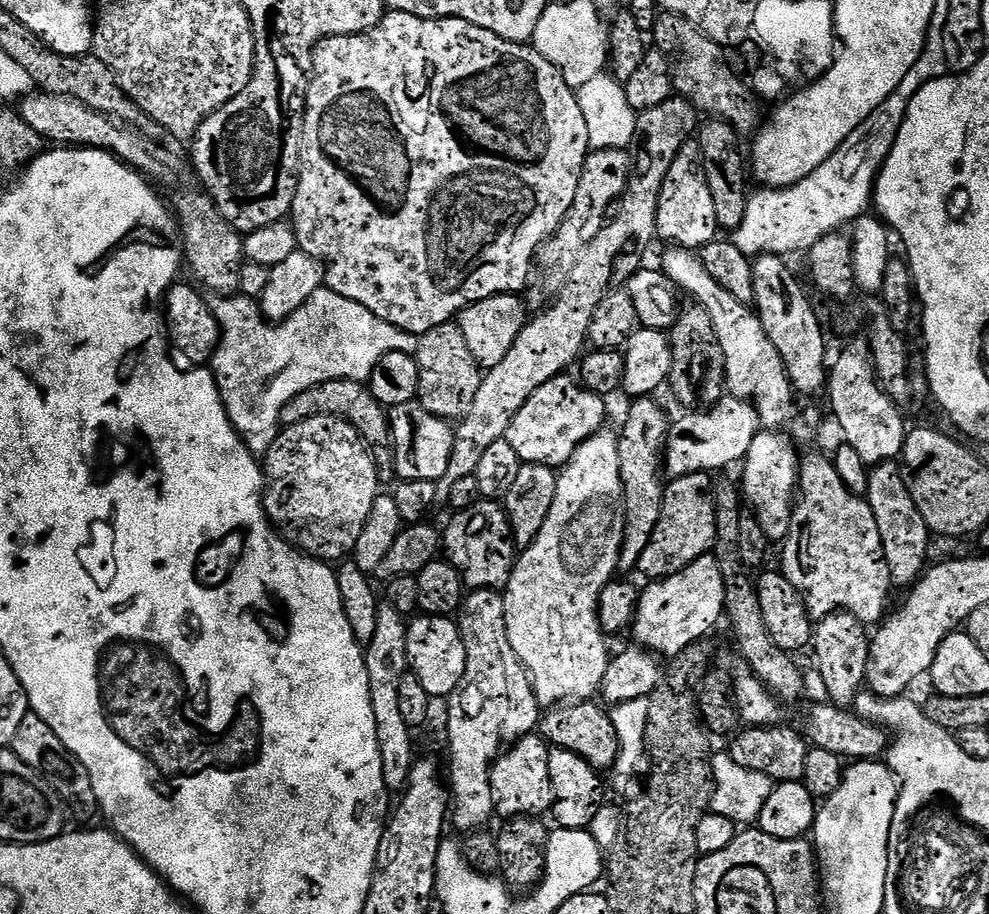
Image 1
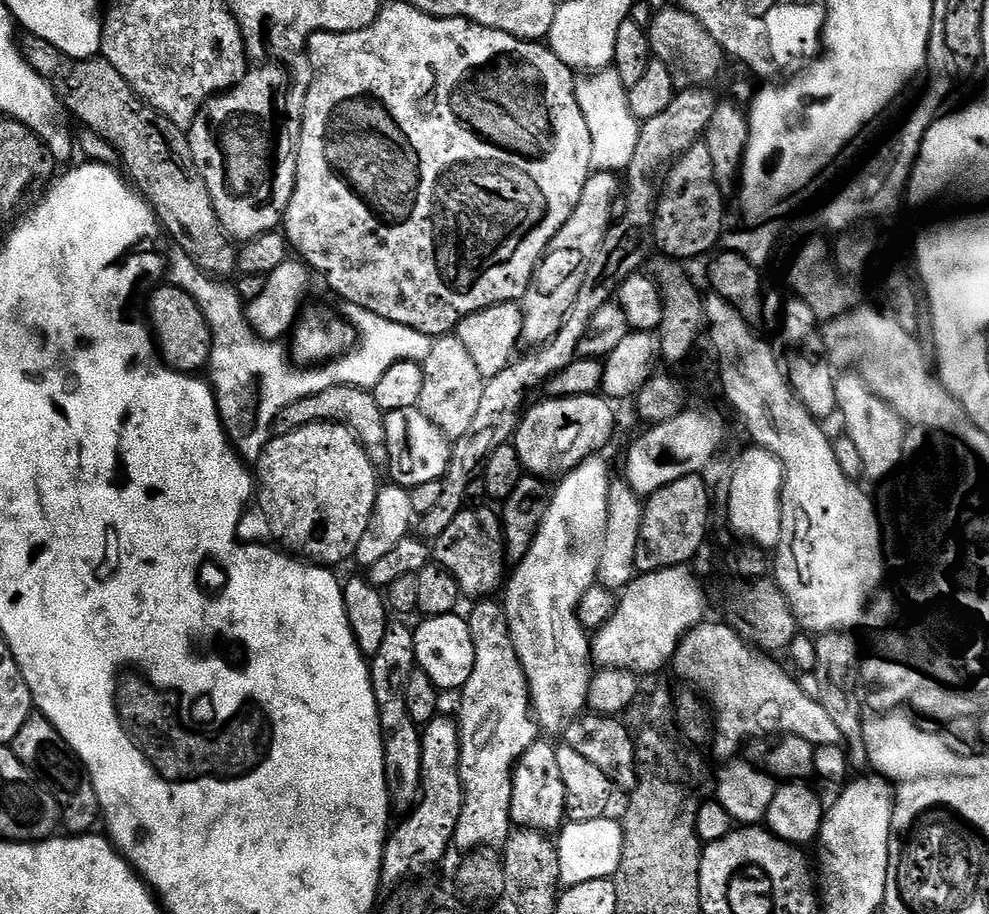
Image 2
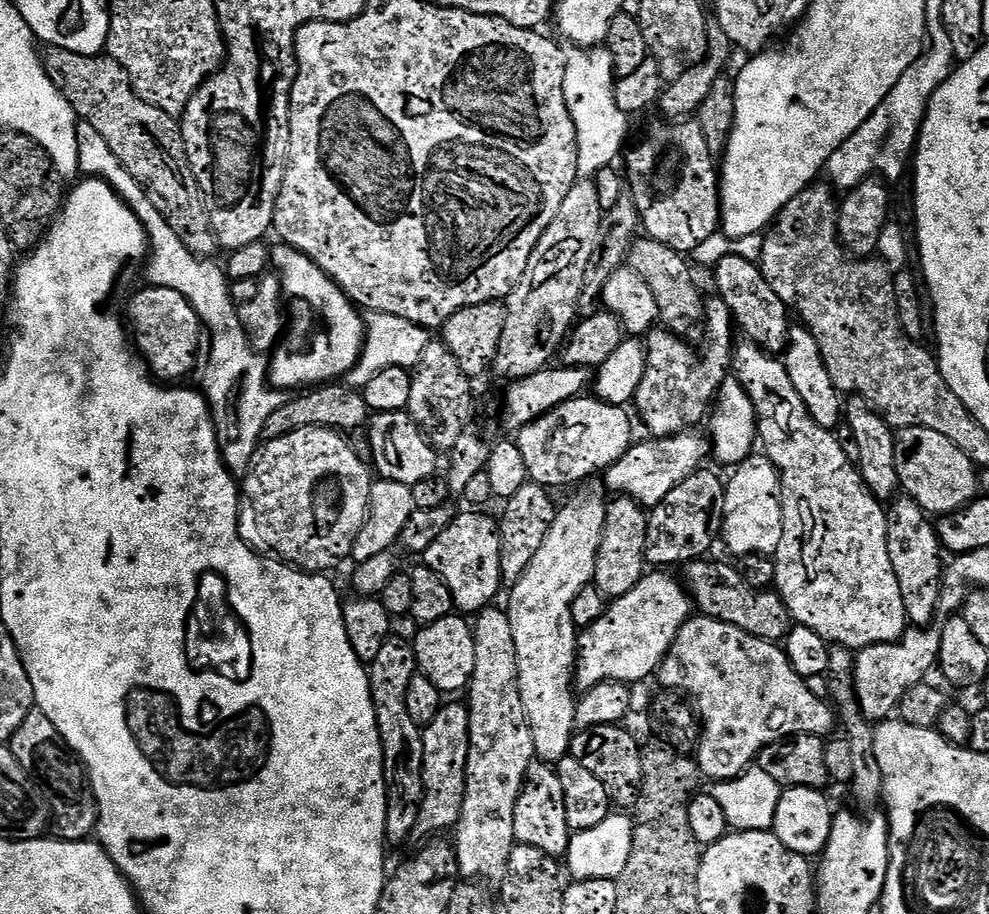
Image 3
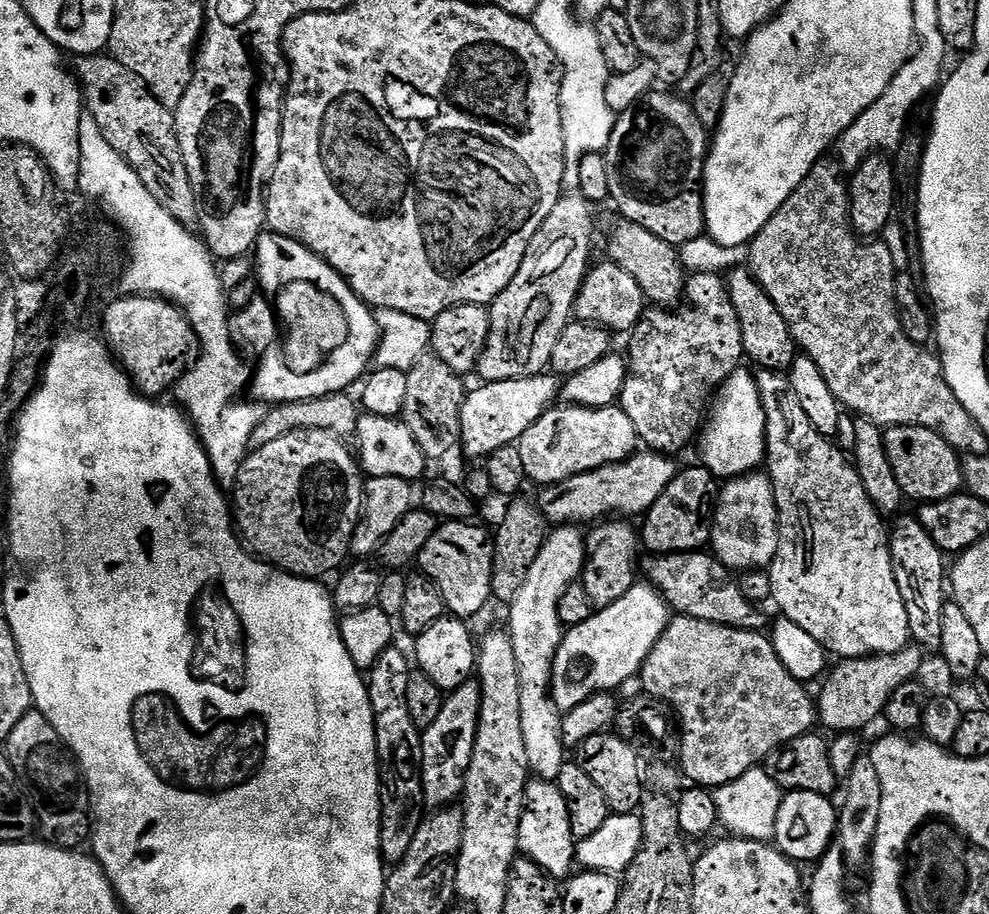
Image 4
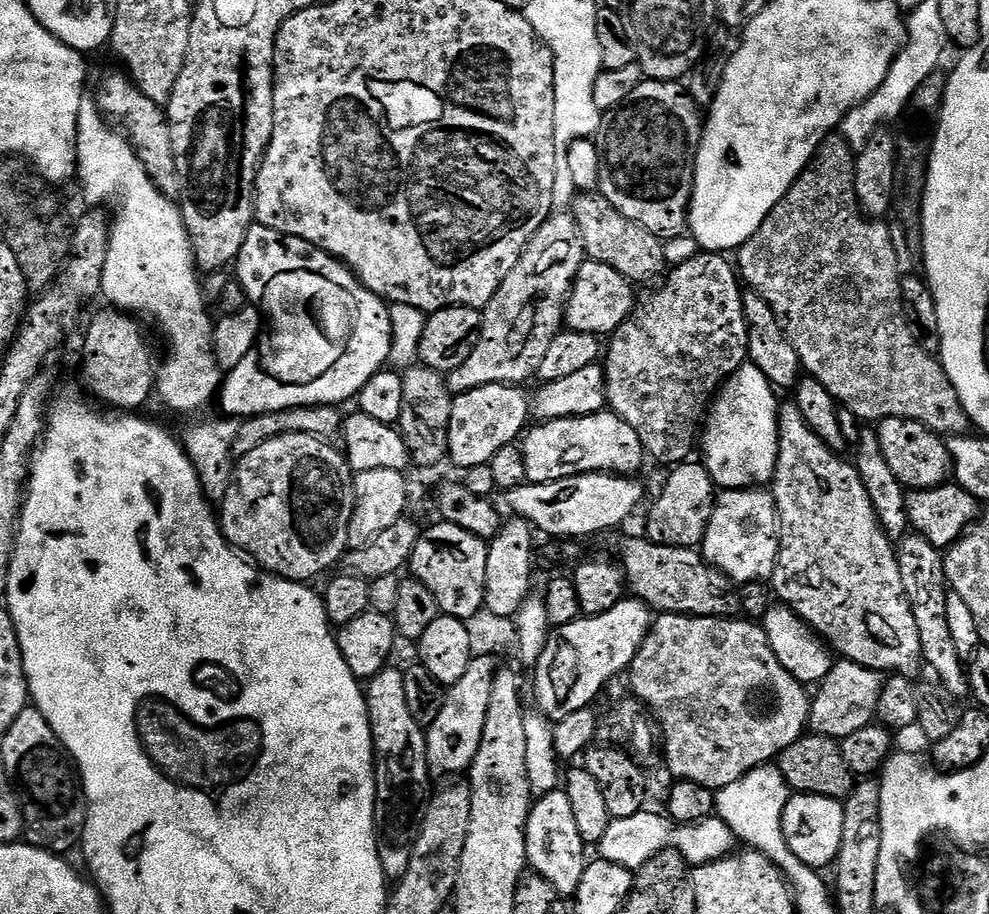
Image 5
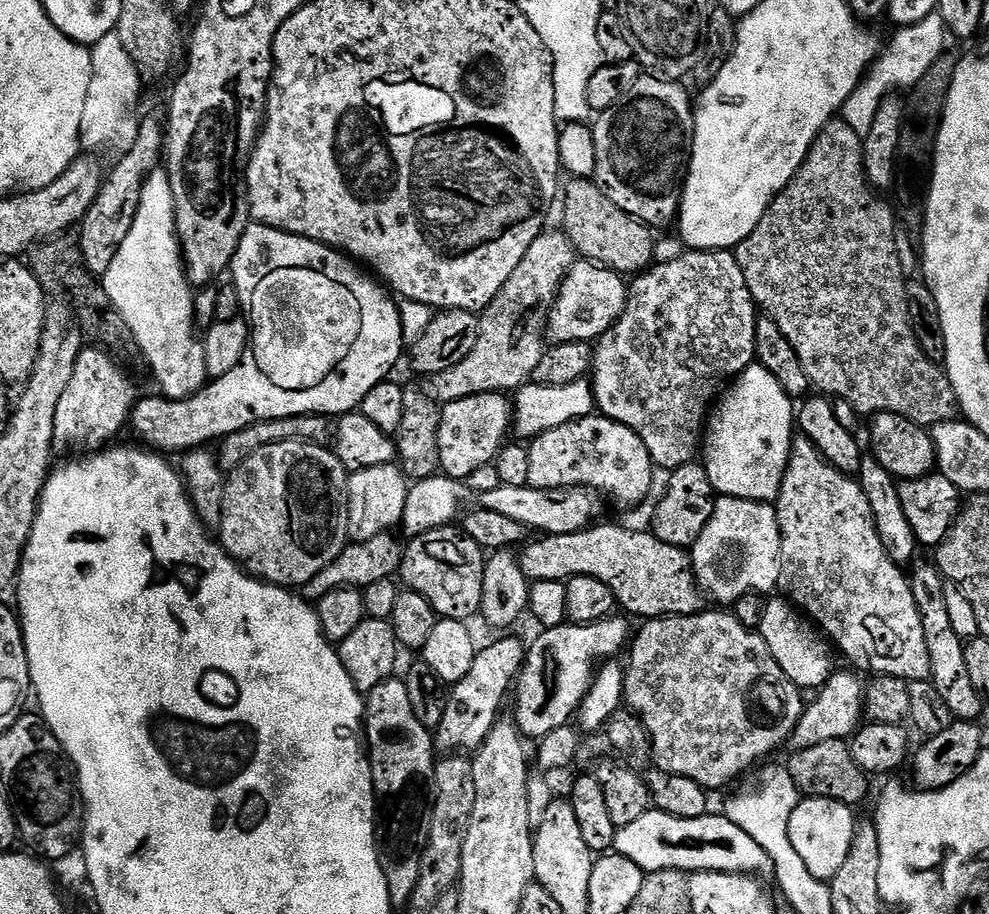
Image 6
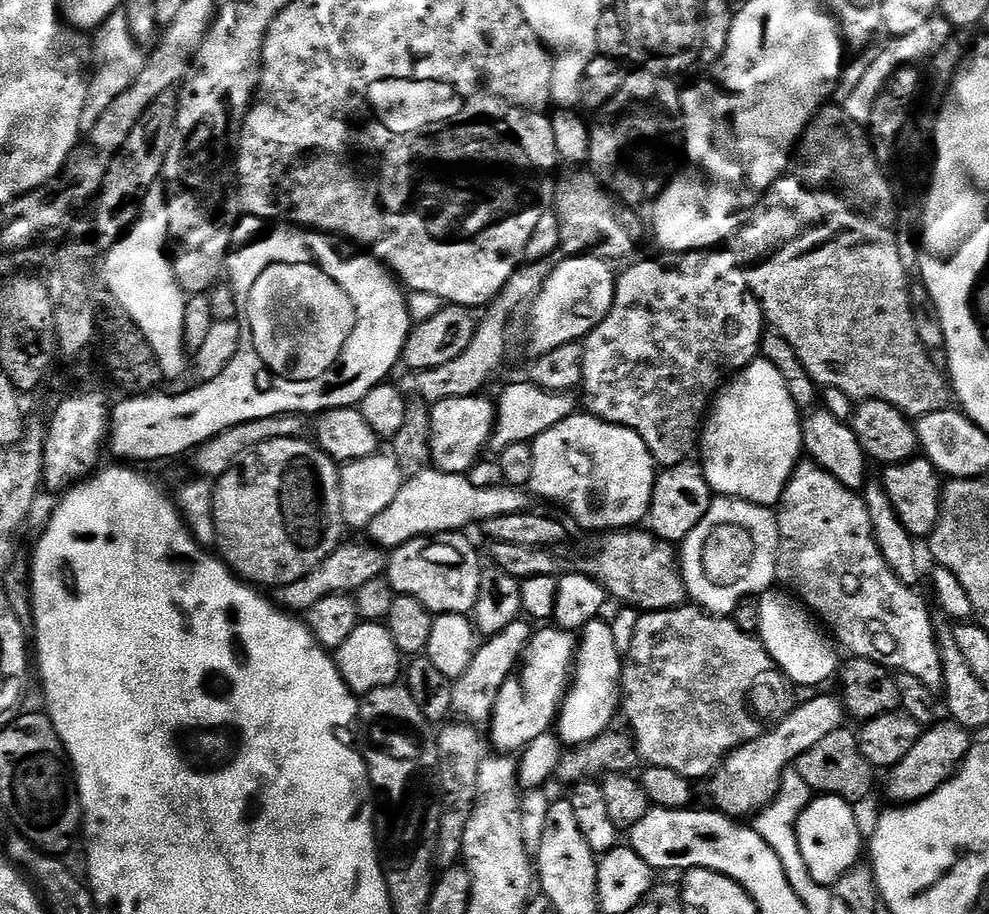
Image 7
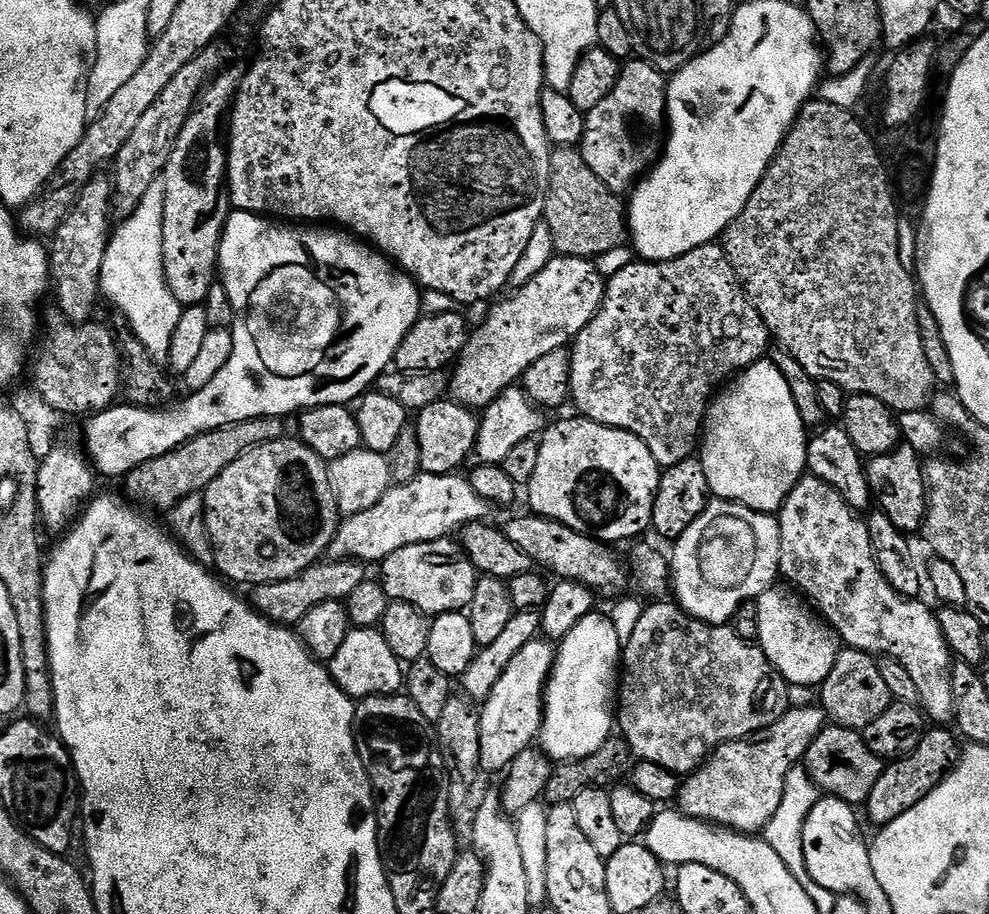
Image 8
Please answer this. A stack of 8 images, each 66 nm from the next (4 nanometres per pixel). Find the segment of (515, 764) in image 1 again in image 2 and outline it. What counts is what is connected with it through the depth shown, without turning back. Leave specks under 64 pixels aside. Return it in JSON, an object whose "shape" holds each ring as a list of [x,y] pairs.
{"shape":[[[543,742],[534,743],[513,768],[512,801],[508,818],[517,829],[552,834],[565,823],[564,787],[556,770],[556,753],[555,747],[547,748]]]}

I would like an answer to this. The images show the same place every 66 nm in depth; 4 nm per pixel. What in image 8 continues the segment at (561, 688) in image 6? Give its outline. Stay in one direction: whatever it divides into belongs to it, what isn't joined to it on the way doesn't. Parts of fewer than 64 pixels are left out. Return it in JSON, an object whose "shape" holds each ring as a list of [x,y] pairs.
{"shape":[[[537,638],[526,642],[506,666],[502,678],[494,690],[483,701],[480,712],[480,766],[485,773],[503,773],[522,754],[522,750],[533,747],[544,727],[544,689],[552,675],[552,663],[556,660],[553,645],[547,639]]]}

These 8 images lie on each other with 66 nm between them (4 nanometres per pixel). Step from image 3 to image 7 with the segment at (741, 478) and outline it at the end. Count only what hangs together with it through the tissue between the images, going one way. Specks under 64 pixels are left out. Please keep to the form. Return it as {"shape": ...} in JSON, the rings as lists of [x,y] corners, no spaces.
{"shape":[[[713,499],[706,518],[690,530],[678,555],[688,600],[714,616],[731,617],[738,602],[759,597],[777,583],[776,557],[780,555],[777,513],[771,507],[745,500]]]}

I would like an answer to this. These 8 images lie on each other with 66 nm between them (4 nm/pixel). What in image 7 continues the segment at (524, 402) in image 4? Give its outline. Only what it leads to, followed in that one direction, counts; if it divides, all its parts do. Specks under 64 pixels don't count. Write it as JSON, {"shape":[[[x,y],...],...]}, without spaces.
{"shape":[[[477,394],[474,396],[463,396],[462,398],[446,398],[442,402],[431,405],[430,408],[430,454],[432,455],[432,468],[438,472],[445,472],[446,474],[458,474],[463,476],[471,471],[473,467],[477,464],[477,461],[481,459],[485,454],[486,449],[489,447],[492,438],[492,428],[496,425],[496,406],[495,403],[490,399],[487,400],[487,395]]]}

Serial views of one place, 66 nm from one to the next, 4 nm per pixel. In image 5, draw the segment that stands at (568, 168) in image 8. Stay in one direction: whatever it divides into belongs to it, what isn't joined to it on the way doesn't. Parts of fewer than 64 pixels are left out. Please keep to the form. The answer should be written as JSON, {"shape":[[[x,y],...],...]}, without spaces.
{"shape":[[[599,194],[577,195],[576,205],[570,208],[571,215],[576,218],[576,225],[582,234],[584,251],[587,259],[597,260],[622,274],[633,285],[651,285],[665,275],[665,245],[650,230],[638,226],[638,222],[630,222],[626,214],[614,210],[605,196]]]}

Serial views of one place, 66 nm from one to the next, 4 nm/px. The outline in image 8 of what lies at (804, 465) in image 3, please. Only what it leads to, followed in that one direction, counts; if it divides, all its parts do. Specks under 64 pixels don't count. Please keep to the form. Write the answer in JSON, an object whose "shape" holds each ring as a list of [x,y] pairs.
{"shape":[[[805,474],[796,483],[794,490],[780,508],[778,519],[780,521],[780,576],[783,579],[793,580],[797,584],[795,587],[811,601],[815,611],[827,621],[833,633],[847,647],[857,648],[859,652],[866,652],[877,658],[888,656],[896,659],[906,668],[907,673],[918,686],[919,705],[924,716],[933,725],[951,725],[956,715],[952,689],[954,657],[944,640],[940,623],[936,620],[936,612],[928,609],[924,604],[919,604],[921,602],[919,599],[899,596],[890,586],[890,582],[886,582],[882,570],[878,570],[878,562],[874,562],[867,523],[853,512],[850,506],[846,506],[838,490],[834,490],[826,482],[811,474]]]}

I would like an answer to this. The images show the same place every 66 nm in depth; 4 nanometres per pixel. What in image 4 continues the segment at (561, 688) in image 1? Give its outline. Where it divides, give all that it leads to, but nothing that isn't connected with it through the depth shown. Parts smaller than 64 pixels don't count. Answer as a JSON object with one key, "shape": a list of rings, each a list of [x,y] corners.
{"shape":[[[560,526],[545,539],[522,590],[510,602],[506,631],[512,638],[514,658],[518,658],[518,682],[520,683],[520,709],[522,710],[522,732],[526,738],[528,767],[533,777],[559,781],[562,766],[566,763],[564,743],[564,717],[552,700],[552,663],[565,627],[560,623],[559,606],[562,594],[581,579],[586,559],[586,536],[576,526]]]}

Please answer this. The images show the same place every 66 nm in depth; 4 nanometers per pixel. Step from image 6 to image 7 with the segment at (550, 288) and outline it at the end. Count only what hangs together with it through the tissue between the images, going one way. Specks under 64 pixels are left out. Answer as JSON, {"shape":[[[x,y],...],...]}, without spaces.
{"shape":[[[527,264],[516,269],[496,299],[487,305],[485,312],[488,313],[479,317],[474,338],[461,356],[454,358],[454,362],[446,362],[446,366],[434,366],[434,370],[408,370],[403,373],[405,376],[398,380],[398,387],[405,397],[415,398],[431,406],[446,398],[474,396],[485,391],[484,387],[504,368],[504,359],[508,356],[508,323],[512,315],[523,304],[524,307],[531,305],[548,280],[549,265]]]}

